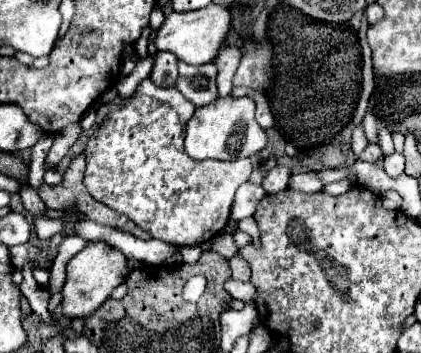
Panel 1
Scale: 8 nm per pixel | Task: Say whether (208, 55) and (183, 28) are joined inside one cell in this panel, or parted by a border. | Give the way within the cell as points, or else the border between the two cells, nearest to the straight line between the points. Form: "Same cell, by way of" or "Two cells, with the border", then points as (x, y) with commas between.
Same cell, by way of (198, 40)

